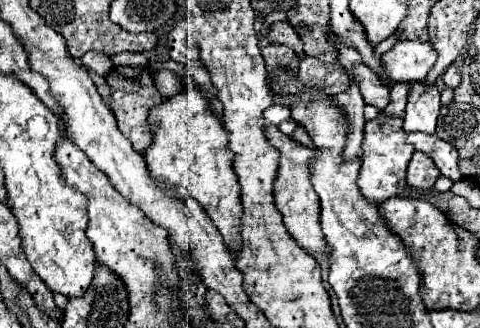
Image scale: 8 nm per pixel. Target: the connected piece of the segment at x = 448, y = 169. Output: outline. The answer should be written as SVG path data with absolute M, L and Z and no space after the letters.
M407 133L407 141L411 145L415 145L417 151L429 155L433 159L433 163L437 165L437 169L441 171L441 175L449 177L451 181L461 181L463 175L459 171L459 157L457 157L457 149L441 139L437 139L435 135L421 135L421 133Z

